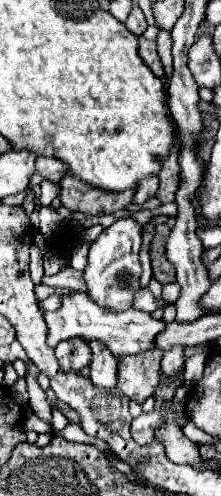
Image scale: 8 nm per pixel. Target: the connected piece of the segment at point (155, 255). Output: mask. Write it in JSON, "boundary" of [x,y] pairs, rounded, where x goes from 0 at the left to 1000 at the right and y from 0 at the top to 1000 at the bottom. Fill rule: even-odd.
{"boundary":[[[719,452],[701,464],[701,480],[683,492],[683,532],[692,532],[692,560],[729,573],[792,569],[792,540],[774,540],[774,528],[747,516],[747,488],[765,476],[765,456]]]}

